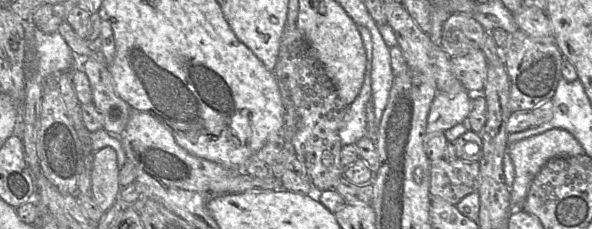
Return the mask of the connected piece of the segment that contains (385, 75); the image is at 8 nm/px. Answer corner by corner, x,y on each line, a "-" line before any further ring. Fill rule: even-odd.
387,23
370,31
373,41
372,97
377,130
395,79
391,68
390,48
380,33
380,30
384,30
384,28
392,30
392,27

